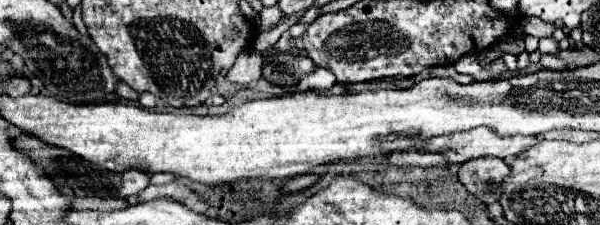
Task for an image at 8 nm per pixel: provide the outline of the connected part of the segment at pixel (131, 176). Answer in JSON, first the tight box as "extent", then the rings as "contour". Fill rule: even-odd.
{"extent":[121,171,149,197],"contour":[[[125,171],[125,173],[123,173],[123,185],[121,185],[123,197],[137,195],[137,193],[141,193],[147,185],[149,185],[149,175],[145,175],[143,171]]]}

